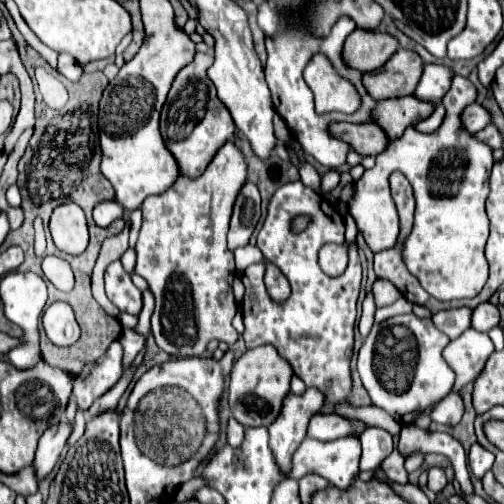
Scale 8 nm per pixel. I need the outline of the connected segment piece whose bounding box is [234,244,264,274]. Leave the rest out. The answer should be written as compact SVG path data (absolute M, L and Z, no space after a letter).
M248 244L248 246L244 246L244 248L236 248L234 250L234 256L236 256L236 272L238 274L242 274L250 264L256 264L256 262L262 262L262 254L260 254L260 250L256 248L256 246L252 246L252 244Z

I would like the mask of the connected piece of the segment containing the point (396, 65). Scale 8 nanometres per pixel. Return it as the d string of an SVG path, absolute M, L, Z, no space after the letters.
M400 48L380 70L364 74L364 86L376 100L408 96L414 94L422 70L422 58L412 50Z

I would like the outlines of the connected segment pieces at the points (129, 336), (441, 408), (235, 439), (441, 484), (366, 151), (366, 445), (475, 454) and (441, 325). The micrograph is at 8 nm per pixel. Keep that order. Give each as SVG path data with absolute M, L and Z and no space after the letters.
M124 328L122 330L120 344L124 346L124 366L128 366L134 360L134 356L140 352L144 342L146 342L146 338L140 332L136 332L134 328Z
M450 392L430 412L430 416L432 416L434 422L446 424L446 426L456 426L462 420L462 414L464 414L464 404L462 404L462 398L460 398L458 392Z
M230 418L228 420L228 444L232 448L238 448L238 446L242 446L242 442L244 442L244 426L240 422L236 422L234 418Z
M432 468L428 472L428 488L434 492L440 492L448 484L444 470L442 468Z
M332 124L332 134L342 138L356 150L360 156L378 156L384 148L388 148L388 138L382 126L360 126L360 124Z
M376 426L366 428L360 436L360 442L362 442L362 460L360 460L362 472L380 466L382 460L391 454L394 446L394 438L390 436L390 432Z
M472 444L470 452L468 452L468 466L470 466L470 472L476 476L476 478L484 478L484 474L492 468L494 464L494 454L484 450L480 444Z
M456 308L456 310L442 310L432 316L432 322L438 330L442 330L450 340L458 338L464 330L472 324L472 308Z

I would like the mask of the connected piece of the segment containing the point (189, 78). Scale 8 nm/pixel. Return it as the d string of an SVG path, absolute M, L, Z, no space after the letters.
M198 52L194 60L178 72L168 92L168 100L162 108L162 118L160 118L162 138L170 152L178 158L181 175L190 178L200 176L206 170L206 166L212 162L214 154L234 136L232 116L216 96L216 88L206 74L210 66L212 66L212 56Z

